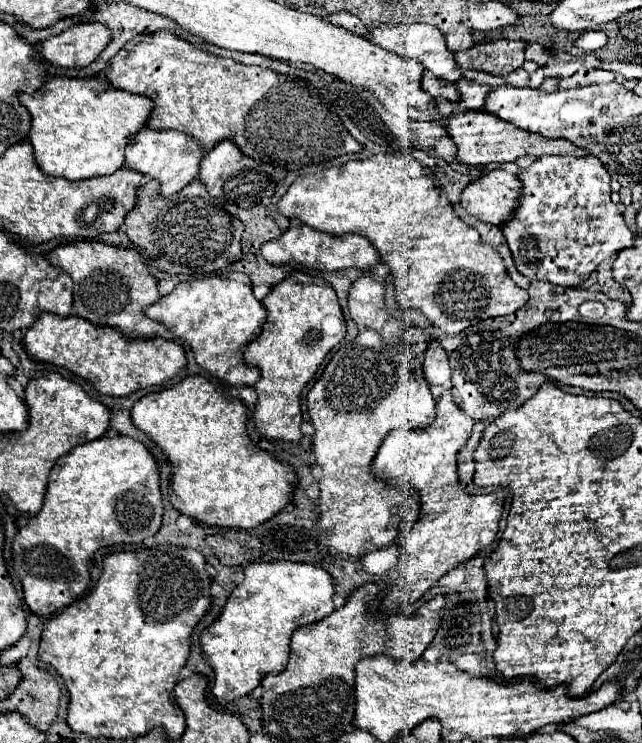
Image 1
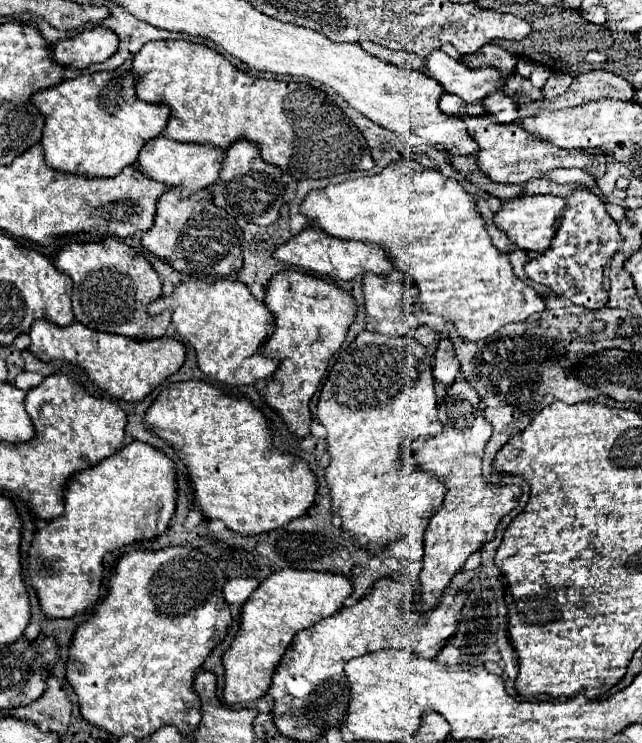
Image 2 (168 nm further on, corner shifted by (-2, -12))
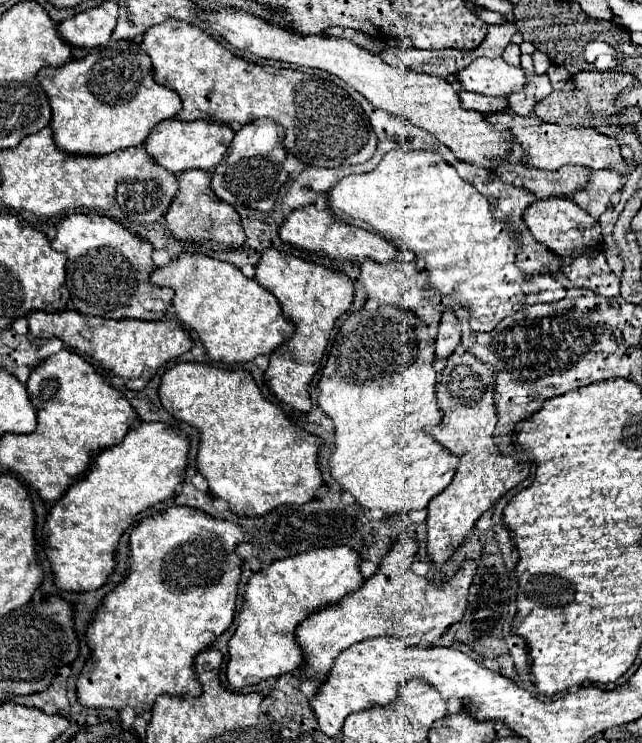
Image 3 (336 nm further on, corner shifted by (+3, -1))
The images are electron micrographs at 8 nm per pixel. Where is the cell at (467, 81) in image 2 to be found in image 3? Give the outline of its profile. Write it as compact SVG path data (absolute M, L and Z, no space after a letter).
M479 57L457 75L465 91L475 91L491 97L511 95L527 85L527 77L523 69L505 63L501 57L497 59Z

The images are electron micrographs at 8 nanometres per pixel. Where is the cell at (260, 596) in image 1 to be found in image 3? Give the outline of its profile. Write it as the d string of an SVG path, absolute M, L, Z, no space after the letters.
M321 547L273 561L265 571L255 573L245 589L239 627L229 641L229 687L243 689L295 671L303 663L303 651L295 637L297 625L311 613L357 591L365 581L359 565L361 557L351 547Z

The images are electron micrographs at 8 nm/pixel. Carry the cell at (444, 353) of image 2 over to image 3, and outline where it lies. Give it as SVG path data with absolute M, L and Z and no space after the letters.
M445 311L441 325L439 325L437 341L435 341L437 357L449 357L455 351L455 347L459 345L459 339L461 339L461 331L459 331L453 311Z

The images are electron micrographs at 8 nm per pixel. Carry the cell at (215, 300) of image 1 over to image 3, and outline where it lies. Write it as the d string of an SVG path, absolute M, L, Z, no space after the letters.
M183 252L165 267L151 273L151 283L175 291L173 307L179 321L199 333L207 355L217 363L243 363L271 353L287 341L295 327L283 315L277 299L255 279L245 277L235 265L200 252Z

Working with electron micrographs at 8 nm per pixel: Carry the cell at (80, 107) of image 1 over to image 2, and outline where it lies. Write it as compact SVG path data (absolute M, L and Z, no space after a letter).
M104 70L104 72L84 74L74 80L62 80L58 86L34 94L32 104L40 110L40 114L46 120L42 130L42 148L46 164L52 166L52 170L84 178L112 178L118 176L126 166L134 164L140 148L148 140L160 136L170 116L170 108L138 100L134 92L134 82L136 76L132 72Z

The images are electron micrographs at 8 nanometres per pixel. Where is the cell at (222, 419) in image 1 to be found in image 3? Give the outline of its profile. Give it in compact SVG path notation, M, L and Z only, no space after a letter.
M177 363L175 367L171 367L163 379L161 379L161 385L159 385L159 397L161 397L161 403L163 407L177 419L193 425L199 429L199 453L197 453L197 469L199 473L209 481L209 491L215 495L215 497L221 497L229 503L229 509L233 513L239 513L239 515L247 515L247 517L259 517L259 515L265 515L269 511L273 511L275 507L279 505L285 505L285 503L291 503L291 505L303 505L307 501L311 501L315 497L315 491L321 487L323 479L321 479L321 471L319 471L319 463L317 463L317 457L319 457L319 449L321 449L321 439L317 435L311 435L307 431L303 431L301 427L293 425L291 419L271 401L267 401L259 387L255 385L255 379L249 371L245 369L219 369L219 367L211 367L211 365L205 365L205 363Z

